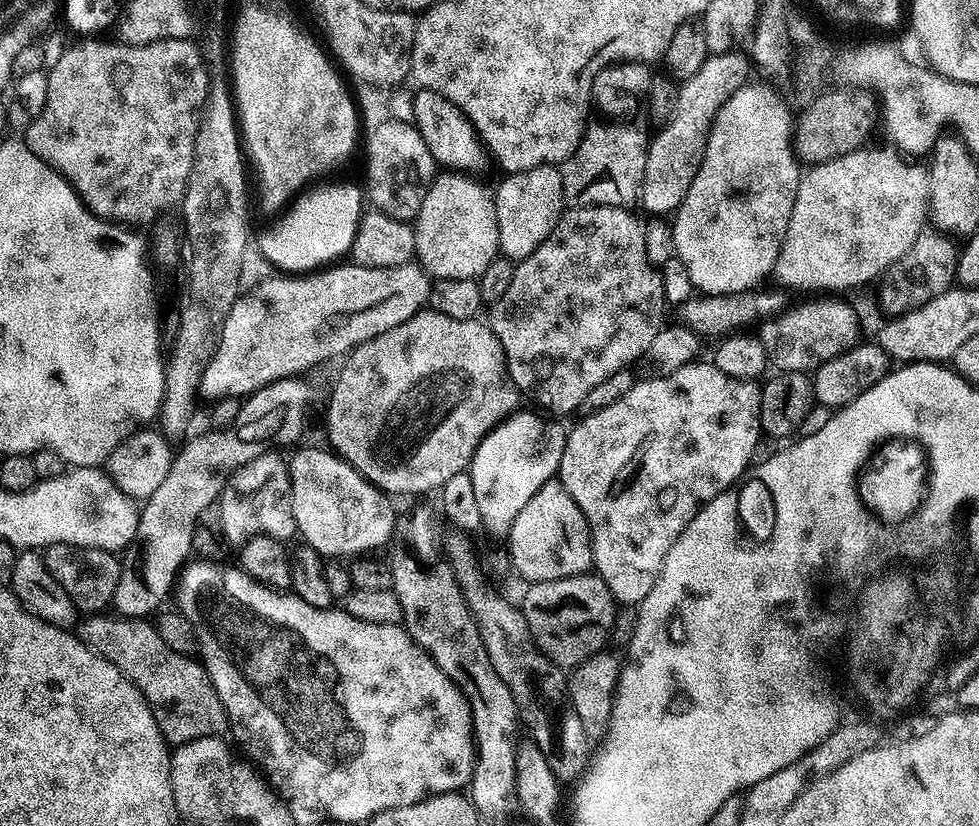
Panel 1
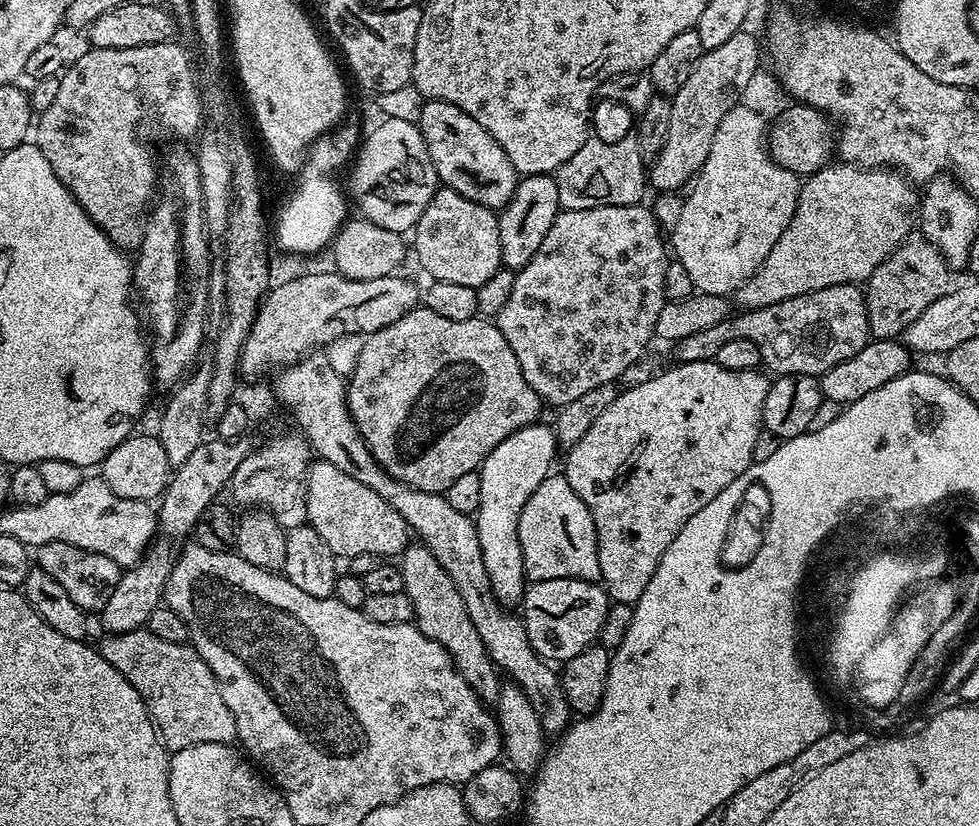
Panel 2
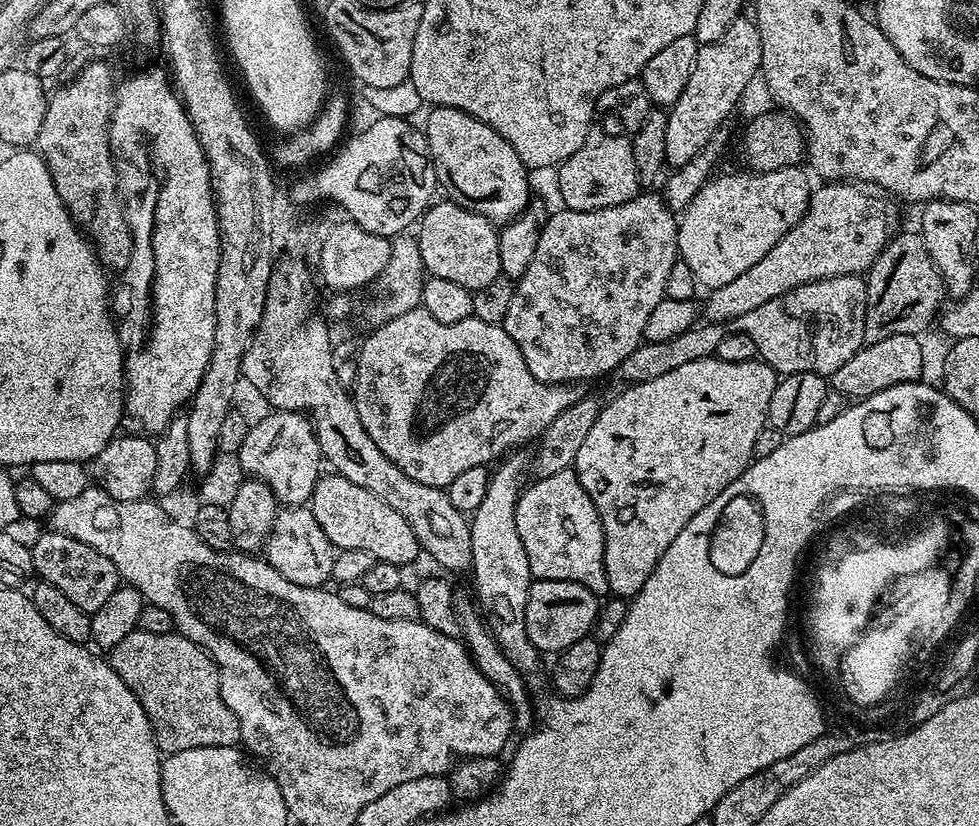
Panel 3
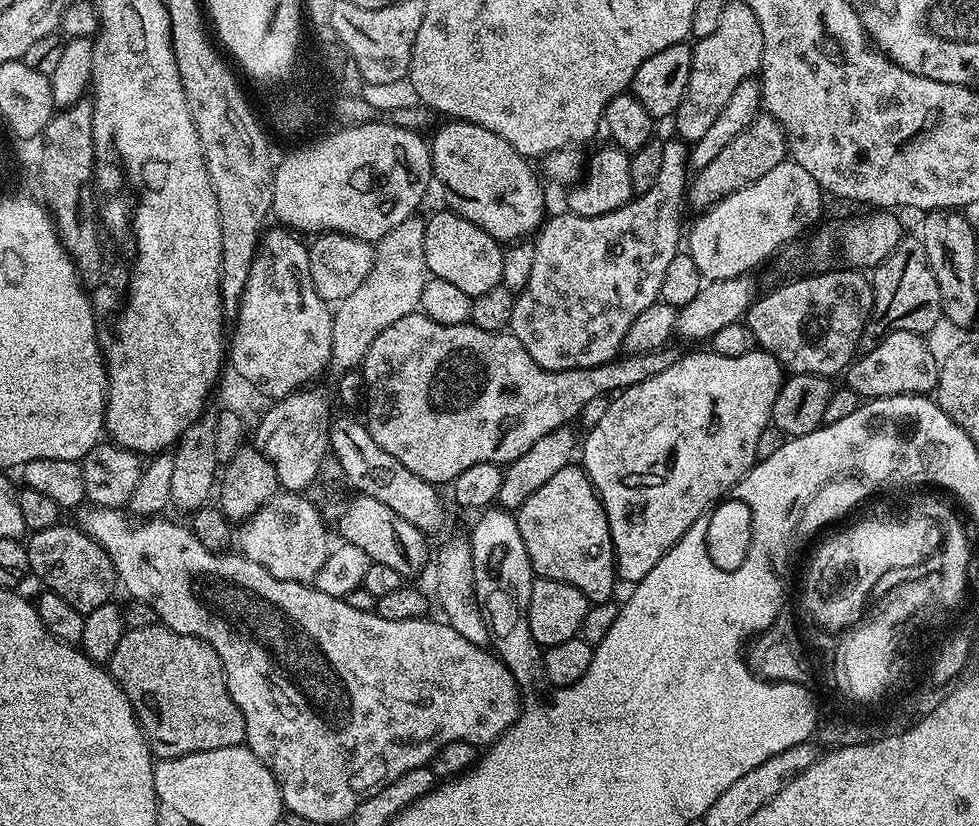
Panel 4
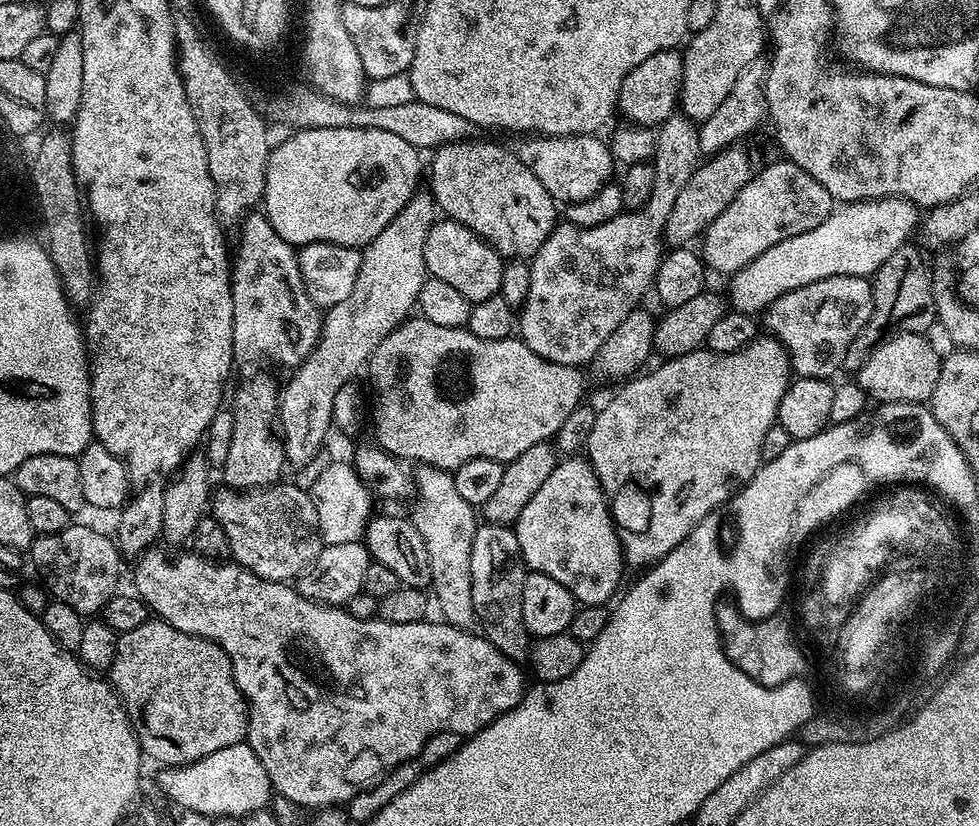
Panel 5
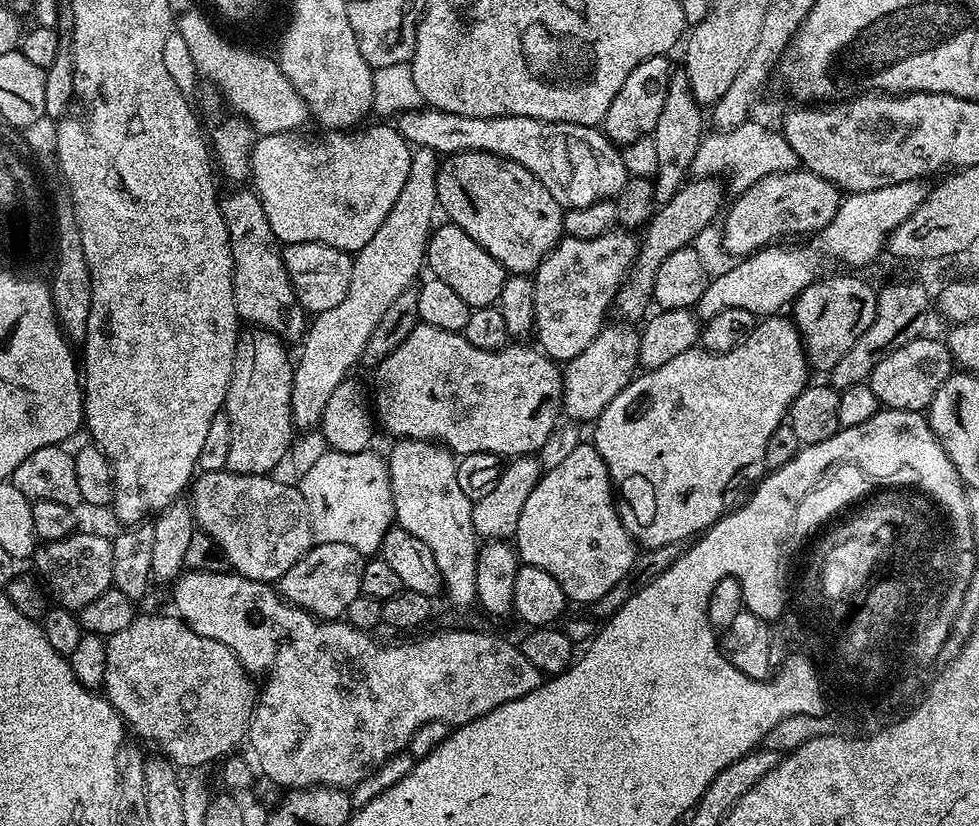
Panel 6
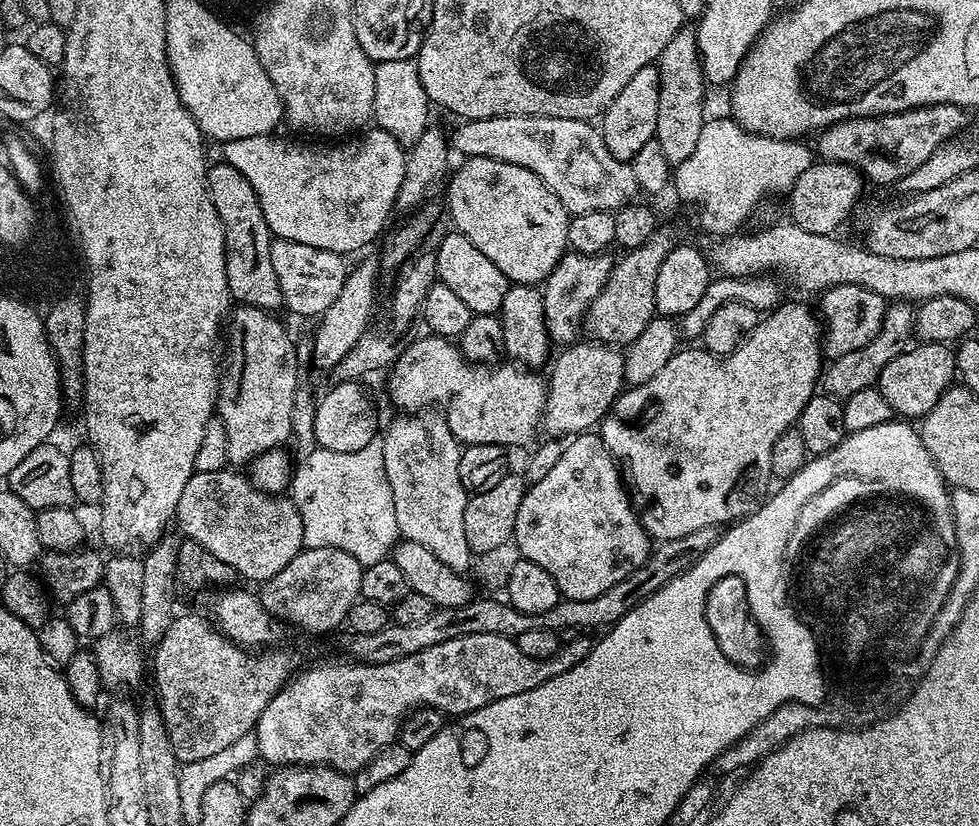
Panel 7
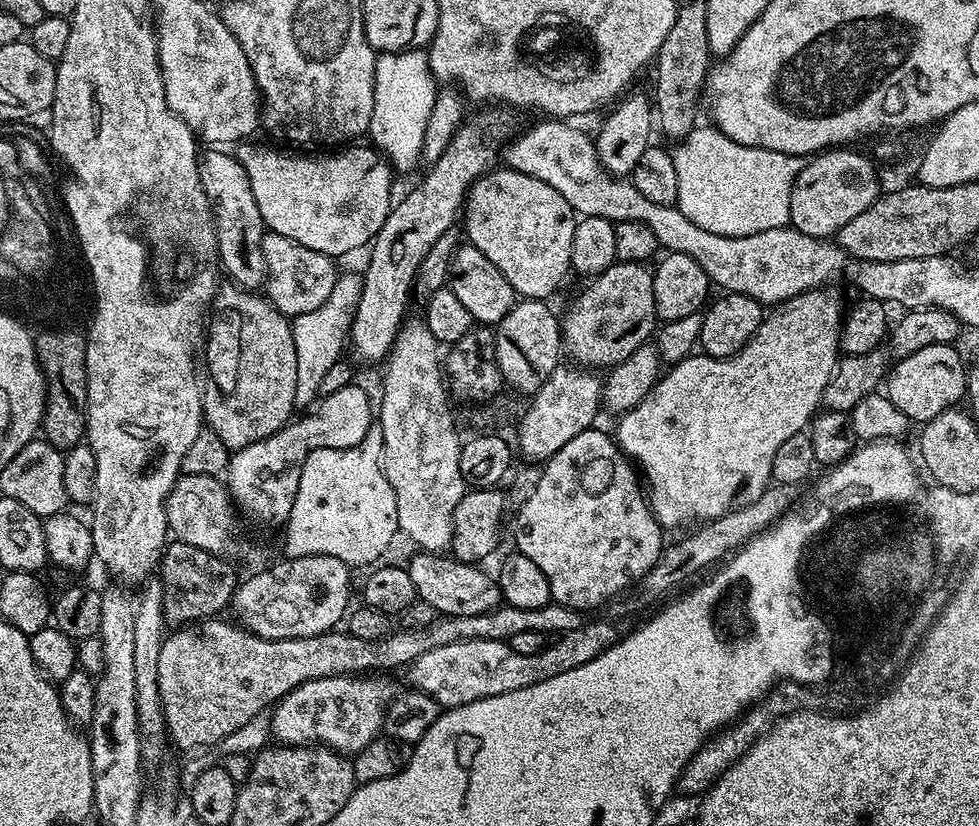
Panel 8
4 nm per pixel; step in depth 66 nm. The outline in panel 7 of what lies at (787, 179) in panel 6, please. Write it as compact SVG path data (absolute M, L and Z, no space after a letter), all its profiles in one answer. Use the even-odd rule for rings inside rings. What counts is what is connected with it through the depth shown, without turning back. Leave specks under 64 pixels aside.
M816 162L802 173L798 182L787 197L788 208L792 211L791 223L810 230L810 234L833 235L844 224L844 219L856 208L860 200L860 191L866 187L866 181L855 168L848 164Z

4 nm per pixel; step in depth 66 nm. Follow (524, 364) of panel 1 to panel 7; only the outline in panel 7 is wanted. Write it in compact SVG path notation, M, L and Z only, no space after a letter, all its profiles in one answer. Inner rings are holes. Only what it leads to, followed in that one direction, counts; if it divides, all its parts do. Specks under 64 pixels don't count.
M682 26L678 29L674 38L666 42L666 50L662 50L658 67L660 89L658 90L658 126L655 140L658 146L662 146L662 154L666 154L668 165L675 166L686 162L694 146L698 146L698 134L702 134L702 126L706 119L706 113L704 113L706 81L700 66L695 27ZM569 250L560 259L558 266L554 266L551 274L544 279L544 321L548 339L553 345L571 346L577 343L579 336L576 335L581 335L584 316L590 310L592 300L598 298L602 286L607 282L613 263L613 257L608 257L608 254Z

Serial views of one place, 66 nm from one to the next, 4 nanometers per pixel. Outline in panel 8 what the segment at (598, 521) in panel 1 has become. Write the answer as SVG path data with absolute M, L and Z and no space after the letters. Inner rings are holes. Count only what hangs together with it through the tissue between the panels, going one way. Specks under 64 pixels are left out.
M832 286L812 288L809 292L803 292L775 305L765 315L756 333L746 342L746 346L741 352L736 352L733 356L721 358L707 354L693 354L686 357L682 362L671 365L656 381L656 385L650 390L650 394L646 394L646 398L642 398L642 402L638 402L638 406L634 406L617 419L620 421L616 424L614 439L619 444L620 451L638 465L639 471L642 473L643 483L646 485L648 507L652 509L654 518L661 528L665 530L680 528L683 524L690 523L691 520L696 520L695 522L716 520L722 514L758 502L758 498L762 498L762 494L773 483L772 467L774 466L774 454L778 454L778 446L782 446L782 442L786 442L786 438L803 432L809 427L812 417L821 407L826 382L830 382L830 374L835 370L836 362L842 355L840 351L840 330L844 323L846 308L845 305L840 305L840 296L834 289L835 287Z

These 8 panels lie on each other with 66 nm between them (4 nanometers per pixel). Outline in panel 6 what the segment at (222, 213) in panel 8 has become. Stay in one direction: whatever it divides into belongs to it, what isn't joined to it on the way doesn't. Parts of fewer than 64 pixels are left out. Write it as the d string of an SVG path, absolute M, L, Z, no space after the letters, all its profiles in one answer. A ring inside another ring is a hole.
M247 191L232 192L225 200L223 197L219 201L232 251L232 285L234 286L236 314L245 325L264 328L285 342L299 341L306 331L305 310L303 306L296 303L296 291L293 290L290 278L286 274L284 253L276 236L270 230L270 222L266 222L266 210L262 210L262 202L256 197L255 191Z

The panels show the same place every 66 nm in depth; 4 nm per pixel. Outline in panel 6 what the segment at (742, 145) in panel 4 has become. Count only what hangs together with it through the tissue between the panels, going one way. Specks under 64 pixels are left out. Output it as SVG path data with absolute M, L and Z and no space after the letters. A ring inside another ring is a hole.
M701 176L689 179L668 200L663 201L652 213L642 232L640 253L636 256L636 263L632 265L628 279L624 281L620 292L614 301L614 312L624 322L643 321L650 308L650 297L654 290L654 278L658 274L658 266L674 254L674 250L687 248L693 243L692 240L699 232L704 232L721 215L720 207L724 204L724 188L719 179L711 176ZM720 212L720 213L719 213ZM644 235L644 236L643 236ZM645 311L645 312L644 312Z

